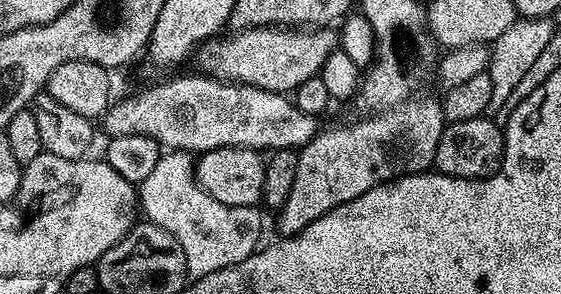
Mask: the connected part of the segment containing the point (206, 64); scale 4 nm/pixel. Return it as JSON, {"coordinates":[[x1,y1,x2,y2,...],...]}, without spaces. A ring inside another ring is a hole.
{"coordinates":[[282,26,244,28,232,31,232,36,212,38,199,45,193,60,199,63,198,71,202,75,211,76,215,80,291,94,301,86,301,82,309,82,309,78,319,75,329,54,336,51,337,36,331,31,330,27,314,30,296,30]]}

